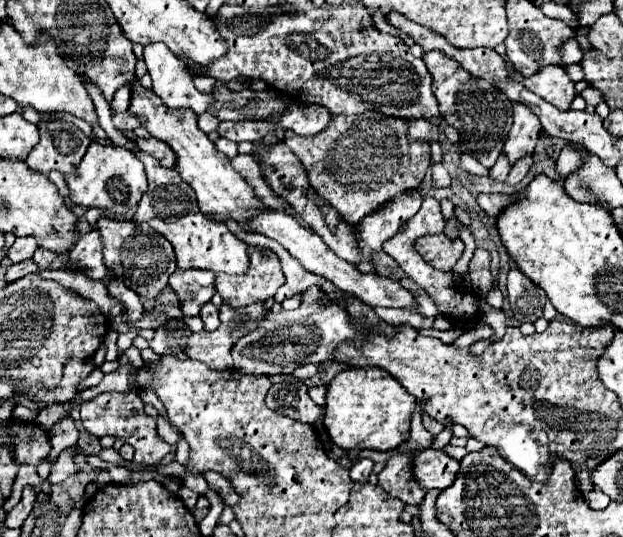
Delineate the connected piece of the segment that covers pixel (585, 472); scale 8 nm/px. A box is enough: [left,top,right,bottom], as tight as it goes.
[577,469,595,493]

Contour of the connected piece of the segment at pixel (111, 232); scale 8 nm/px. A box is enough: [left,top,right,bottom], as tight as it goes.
[97,217,177,299]

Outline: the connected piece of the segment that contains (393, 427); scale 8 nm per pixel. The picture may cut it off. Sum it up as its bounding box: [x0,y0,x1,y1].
[323,367,415,451]

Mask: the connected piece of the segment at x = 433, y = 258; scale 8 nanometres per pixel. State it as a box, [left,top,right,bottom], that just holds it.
[415,233,463,271]

